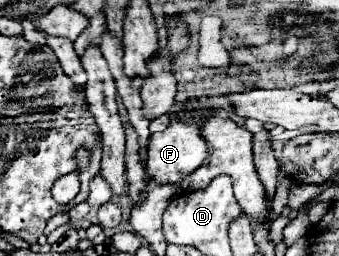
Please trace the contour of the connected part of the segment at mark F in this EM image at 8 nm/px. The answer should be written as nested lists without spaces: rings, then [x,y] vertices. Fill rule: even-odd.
[[[180,110],[168,112],[170,124],[164,132],[152,134],[146,152],[146,172],[160,184],[174,184],[192,174],[208,156],[206,138],[200,134],[206,118],[214,116],[212,110]]]

